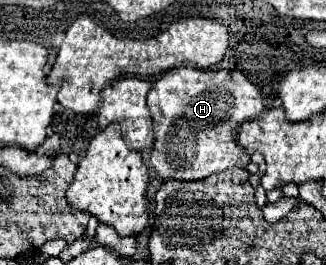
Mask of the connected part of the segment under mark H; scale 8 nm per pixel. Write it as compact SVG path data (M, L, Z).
M179 66L167 74L163 74L147 94L147 106L153 120L155 144L151 152L151 166L159 172L163 180L205 180L215 172L223 172L229 168L245 168L251 158L237 144L239 126L247 120L257 118L265 104L261 100L259 88L247 80L241 70L195 70L189 66Z

